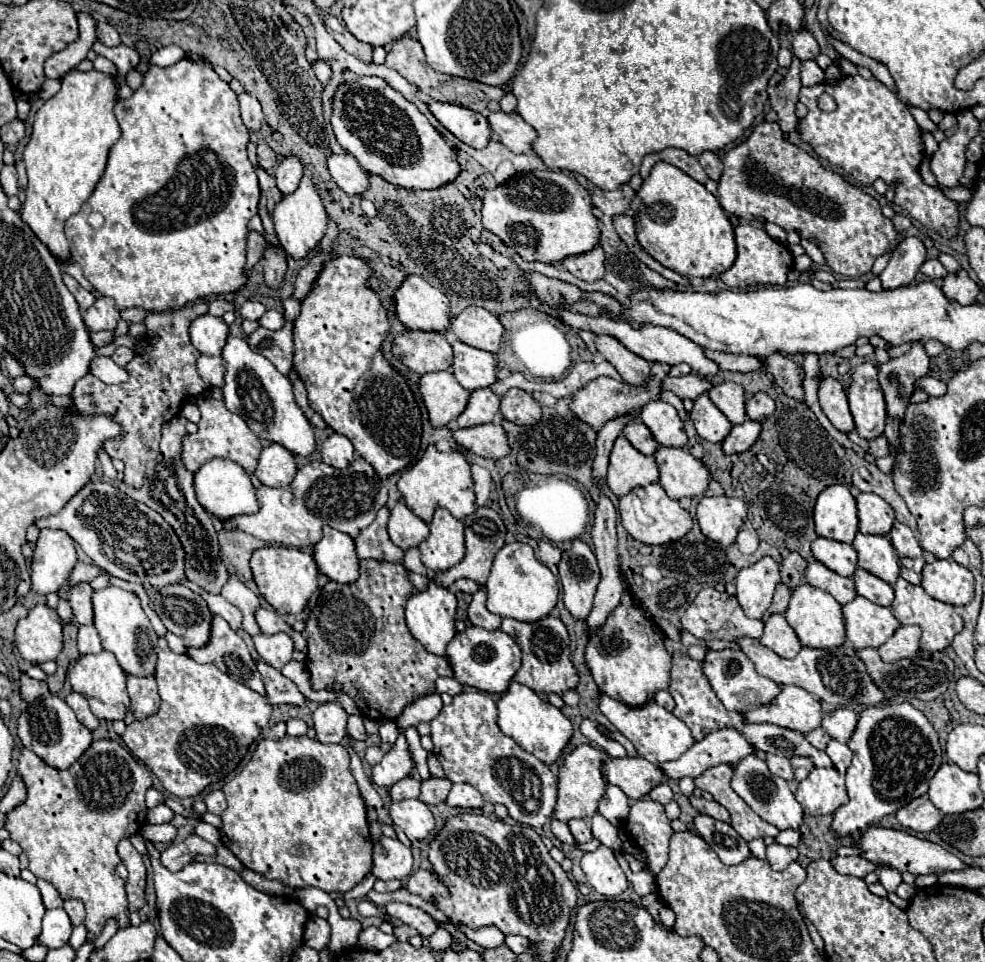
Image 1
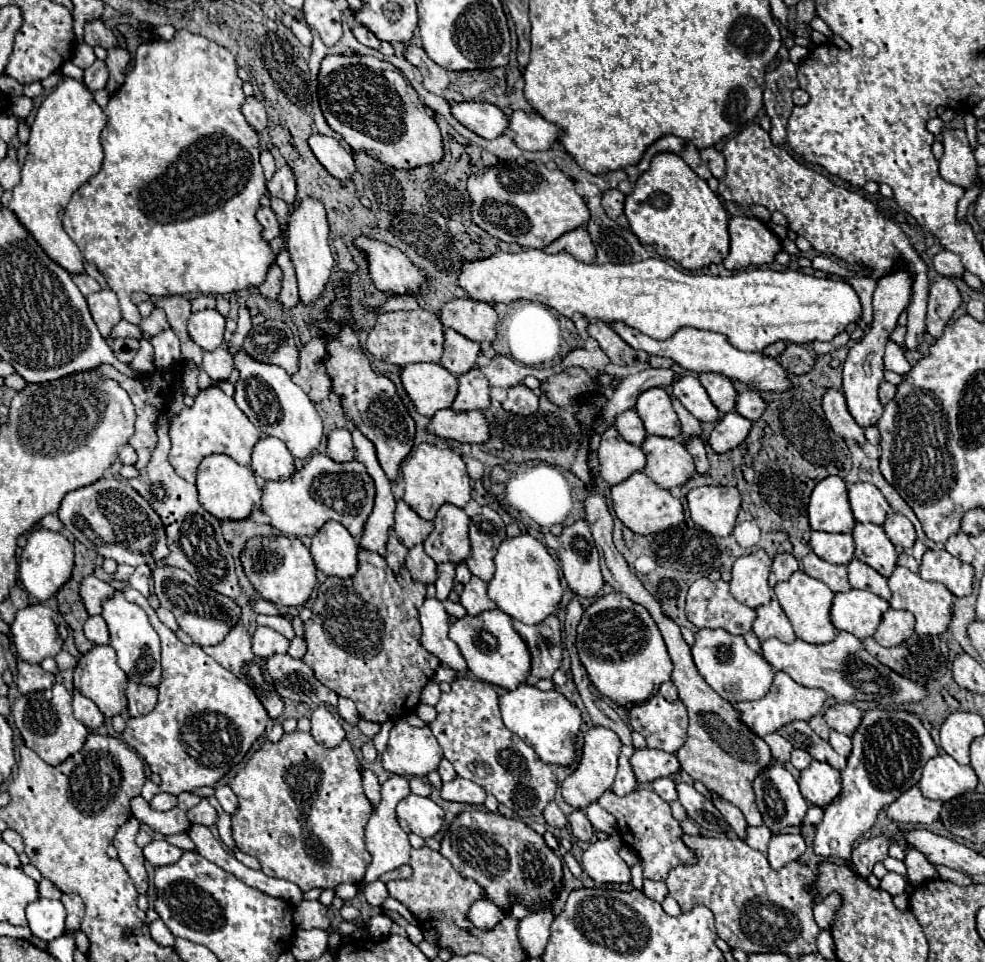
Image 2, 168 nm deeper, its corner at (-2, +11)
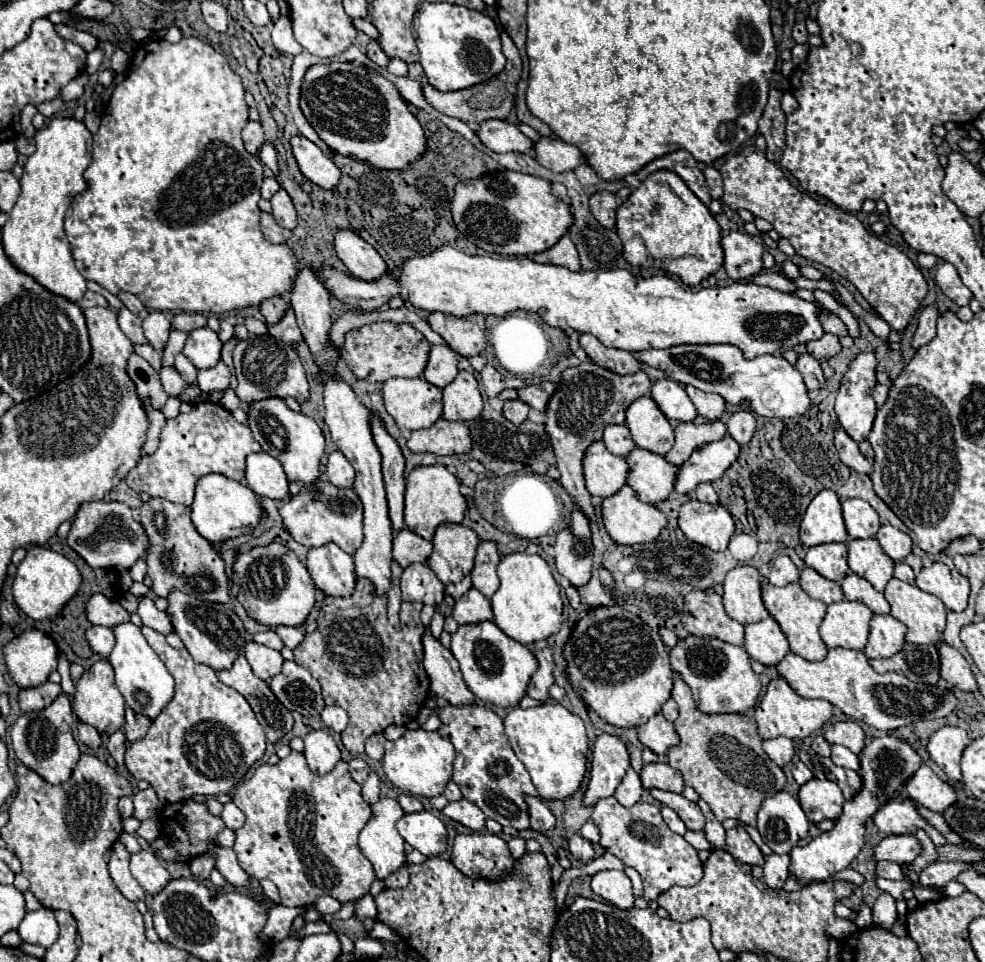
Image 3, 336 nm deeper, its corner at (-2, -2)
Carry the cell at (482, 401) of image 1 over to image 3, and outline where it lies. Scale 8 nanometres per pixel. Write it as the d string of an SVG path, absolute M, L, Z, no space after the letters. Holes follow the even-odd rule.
M459 370L457 378L443 388L443 418L475 420L481 416L481 410L483 400L475 376L467 370Z

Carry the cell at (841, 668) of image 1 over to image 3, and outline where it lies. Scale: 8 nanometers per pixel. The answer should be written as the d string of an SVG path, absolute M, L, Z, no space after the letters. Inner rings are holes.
M833 648L829 650L827 658L821 662L809 662L789 652L777 664L777 670L799 696L827 700L849 718L857 722L865 722L883 732L901 728L917 720L945 718L957 706L957 698L951 690L941 690L939 686L915 684L907 680L903 674L895 674L895 672L877 674L869 666L869 660L861 650Z

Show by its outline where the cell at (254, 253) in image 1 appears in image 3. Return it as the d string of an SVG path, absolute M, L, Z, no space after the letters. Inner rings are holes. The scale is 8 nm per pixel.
M261 212L261 232L273 244L281 244L281 242L285 242L291 236L291 232L285 230L285 228L281 228L275 222L275 218L271 214L267 214L267 212Z

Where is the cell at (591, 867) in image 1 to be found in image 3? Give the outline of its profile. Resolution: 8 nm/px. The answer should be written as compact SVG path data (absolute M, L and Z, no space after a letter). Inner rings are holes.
M603 870L597 872L591 880L591 888L595 894L599 894L603 900L611 902L613 906L621 910L633 908L633 892L631 892L631 880L623 870Z

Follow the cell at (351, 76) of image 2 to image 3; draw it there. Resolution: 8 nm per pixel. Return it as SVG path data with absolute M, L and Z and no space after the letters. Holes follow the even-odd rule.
M331 62L331 64L315 64L307 68L301 84L299 106L319 134L319 138L333 150L343 156L351 156L363 160L381 170L405 170L413 160L421 158L425 152L425 134L415 114L407 106L407 102L399 96L399 90L383 78L379 72L367 66L355 66L351 62Z

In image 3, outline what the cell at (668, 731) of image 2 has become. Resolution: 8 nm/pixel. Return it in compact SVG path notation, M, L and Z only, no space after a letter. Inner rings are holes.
M657 714L657 716L649 718L645 724L641 724L637 728L637 732L639 732L639 740L647 748L651 748L659 758L665 758L669 746L679 742L679 738L677 738L677 734L673 730L673 724L667 722L663 718L663 714Z

